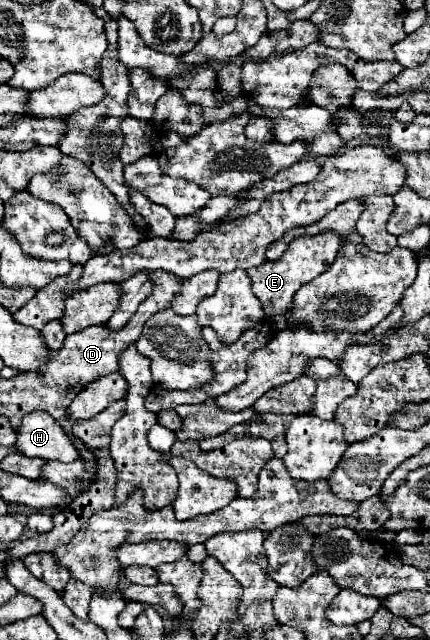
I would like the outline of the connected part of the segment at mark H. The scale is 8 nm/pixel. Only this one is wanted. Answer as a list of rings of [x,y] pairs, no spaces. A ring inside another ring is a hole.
[[[32,412],[22,418],[22,424],[16,430],[16,448],[28,458],[42,458],[46,462],[78,460],[70,436],[48,412]]]

